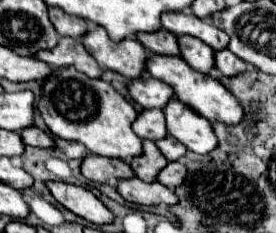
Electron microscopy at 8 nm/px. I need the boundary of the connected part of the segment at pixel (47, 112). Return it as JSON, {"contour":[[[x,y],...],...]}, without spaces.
{"contour":[[[75,68],[55,70],[43,82],[43,94],[37,110],[55,136],[81,142],[93,154],[121,160],[131,160],[141,154],[141,138],[131,130],[137,110],[111,84],[99,78],[89,78]]]}

